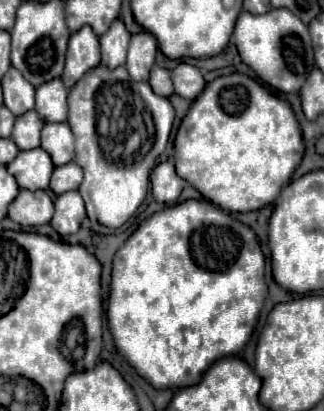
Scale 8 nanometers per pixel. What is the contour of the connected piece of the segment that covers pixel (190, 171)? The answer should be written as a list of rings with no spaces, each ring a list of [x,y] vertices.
[[[240,73],[218,77],[208,83],[206,91],[202,91],[202,95],[192,103],[190,111],[182,119],[174,139],[178,175],[182,175],[182,179],[200,191],[202,197],[232,213],[248,213],[274,203],[282,185],[290,181],[294,169],[302,161],[302,155],[302,131],[292,107],[272,95],[264,85]]]

